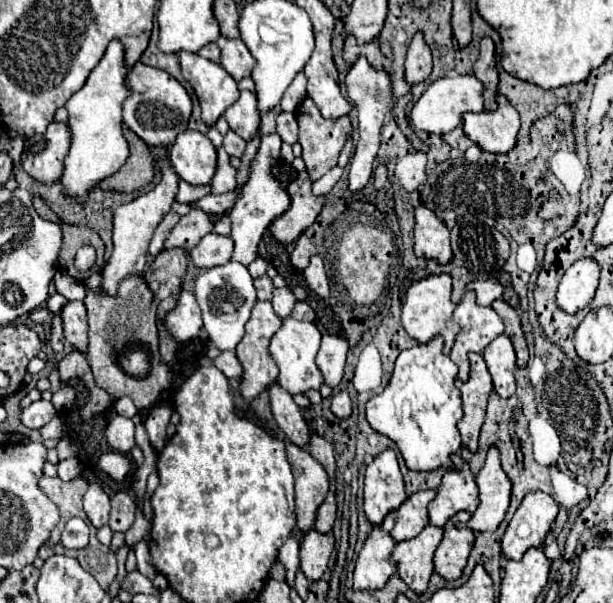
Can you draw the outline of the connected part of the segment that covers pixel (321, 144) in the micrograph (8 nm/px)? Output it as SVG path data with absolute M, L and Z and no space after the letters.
M306 97L298 105L298 111L294 115L296 115L298 127L300 127L298 143L302 145L302 159L306 163L306 171L310 175L310 181L318 181L324 173L328 173L338 163L338 155L346 141L346 135L352 131L350 119L348 119L348 115L342 115L338 119L322 119L318 107L314 105L314 101L310 97Z

